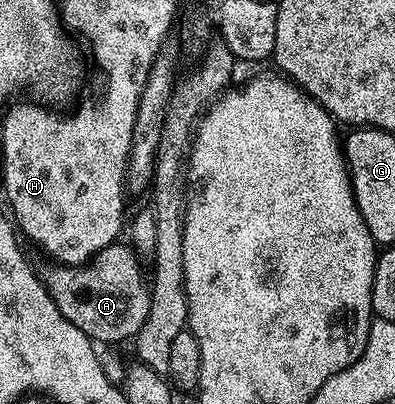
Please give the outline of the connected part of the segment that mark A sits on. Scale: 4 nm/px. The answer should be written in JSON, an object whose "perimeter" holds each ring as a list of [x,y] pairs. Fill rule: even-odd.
{"perimeter":[[[118,240],[103,248],[84,266],[50,265],[43,281],[55,308],[92,338],[94,343],[125,342],[136,339],[149,315],[150,283],[141,271],[141,259],[132,245]]]}

